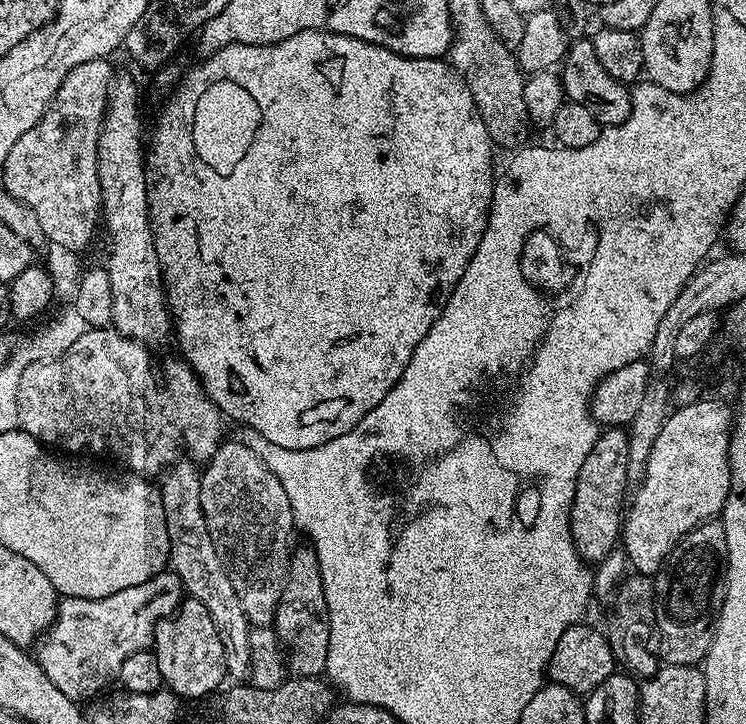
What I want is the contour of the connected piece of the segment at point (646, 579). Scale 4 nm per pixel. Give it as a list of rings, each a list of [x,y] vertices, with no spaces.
[[[628,574],[620,581],[611,597],[612,613],[608,616],[606,635],[616,663],[625,673],[636,678],[654,675],[662,661],[657,655],[658,633],[656,630],[656,585],[653,577]]]

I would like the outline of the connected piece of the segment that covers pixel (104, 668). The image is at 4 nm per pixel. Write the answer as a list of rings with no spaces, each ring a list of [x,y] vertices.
[[[171,570],[159,572],[138,586],[126,586],[126,590],[118,590],[118,594],[110,594],[106,598],[63,597],[56,605],[54,622],[38,644],[38,659],[42,670],[46,670],[46,678],[50,678],[50,682],[54,682],[54,686],[58,686],[58,690],[71,700],[88,702],[99,697],[105,691],[103,688],[119,677],[122,662],[126,662],[130,654],[145,651],[153,643],[157,622],[172,615],[180,607],[181,599],[182,585]]]

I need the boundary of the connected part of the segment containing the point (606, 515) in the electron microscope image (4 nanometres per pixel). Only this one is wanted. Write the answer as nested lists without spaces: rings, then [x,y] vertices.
[[[605,427],[594,442],[594,450],[586,454],[582,470],[578,470],[574,502],[570,510],[570,530],[578,554],[589,566],[602,563],[617,547],[622,536],[622,513],[626,508],[626,493],[630,488],[627,478],[627,444],[628,433],[623,427]]]

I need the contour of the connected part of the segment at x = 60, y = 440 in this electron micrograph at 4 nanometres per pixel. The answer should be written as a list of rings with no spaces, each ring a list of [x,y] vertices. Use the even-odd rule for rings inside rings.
[[[111,326],[89,328],[86,334],[82,334],[82,338],[78,338],[78,342],[74,342],[74,346],[70,346],[70,350],[66,350],[60,356],[55,356],[53,360],[42,360],[39,364],[31,364],[26,370],[22,370],[22,378],[18,382],[18,422],[20,423],[20,428],[49,449],[59,450],[64,454],[84,454],[80,452],[84,452],[89,448],[90,451],[97,452],[100,456],[113,456],[120,463],[117,465],[123,466],[127,471],[137,473],[145,478],[159,477],[165,469],[175,464],[181,455],[180,447],[183,444],[185,450],[189,452],[185,453],[193,461],[207,462],[214,454],[214,450],[218,450],[218,446],[222,443],[220,431],[223,430],[225,421],[222,419],[220,409],[208,397],[206,390],[200,385],[200,380],[195,372],[192,371],[192,367],[185,364],[183,359],[175,358],[176,360],[170,361],[164,368],[164,377],[159,380],[156,377],[156,368],[152,365],[152,356],[148,352],[151,352],[149,345],[139,344],[137,340],[126,338]]]

